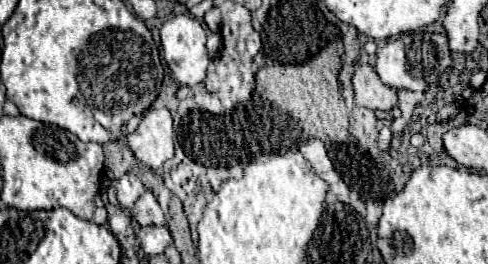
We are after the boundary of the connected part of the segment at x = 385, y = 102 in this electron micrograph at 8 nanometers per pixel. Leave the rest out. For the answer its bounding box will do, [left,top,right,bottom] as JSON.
[353,65,397,111]

